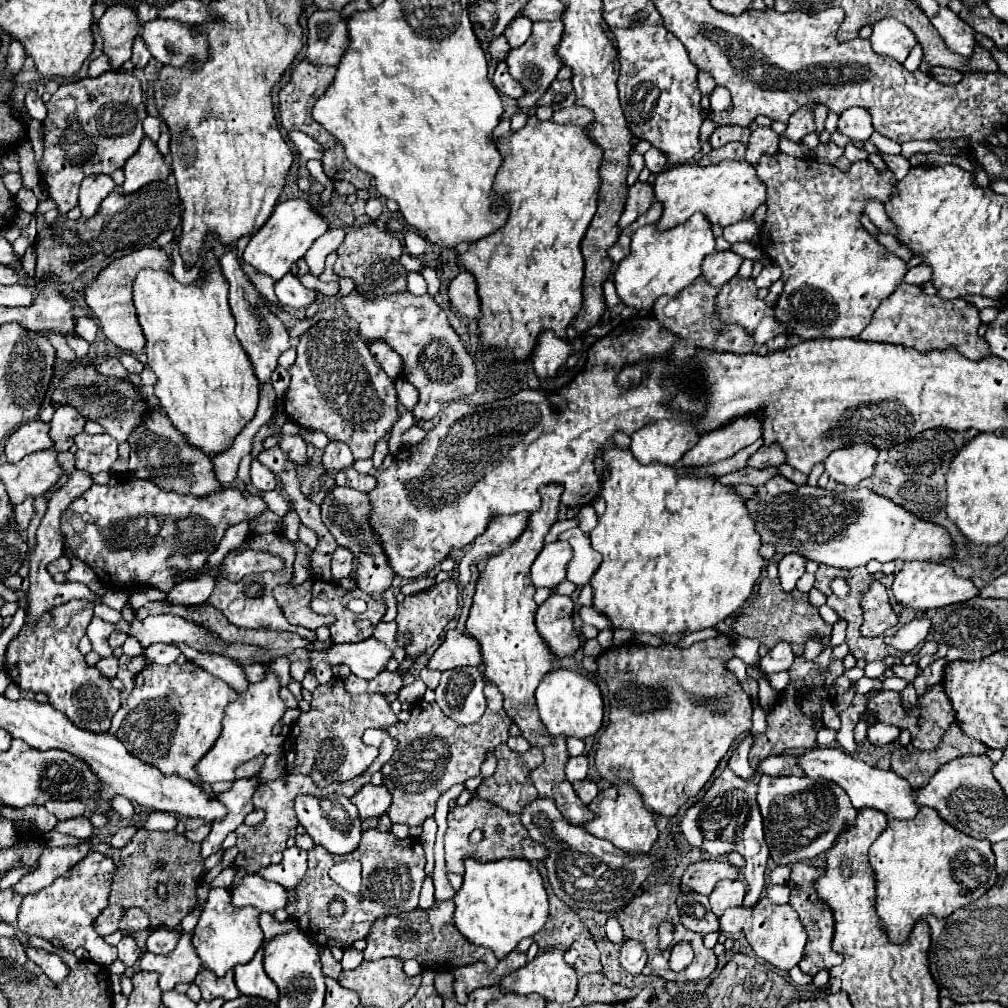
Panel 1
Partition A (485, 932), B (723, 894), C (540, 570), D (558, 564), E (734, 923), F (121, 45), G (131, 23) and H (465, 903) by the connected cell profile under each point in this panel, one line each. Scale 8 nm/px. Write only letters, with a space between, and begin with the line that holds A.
A H
B
C D
E
F G

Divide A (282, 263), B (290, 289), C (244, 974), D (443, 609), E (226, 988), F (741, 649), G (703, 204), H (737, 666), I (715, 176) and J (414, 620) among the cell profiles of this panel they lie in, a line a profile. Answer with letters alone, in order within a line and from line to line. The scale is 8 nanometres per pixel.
A
B
C
D J
E
F
G I
H

